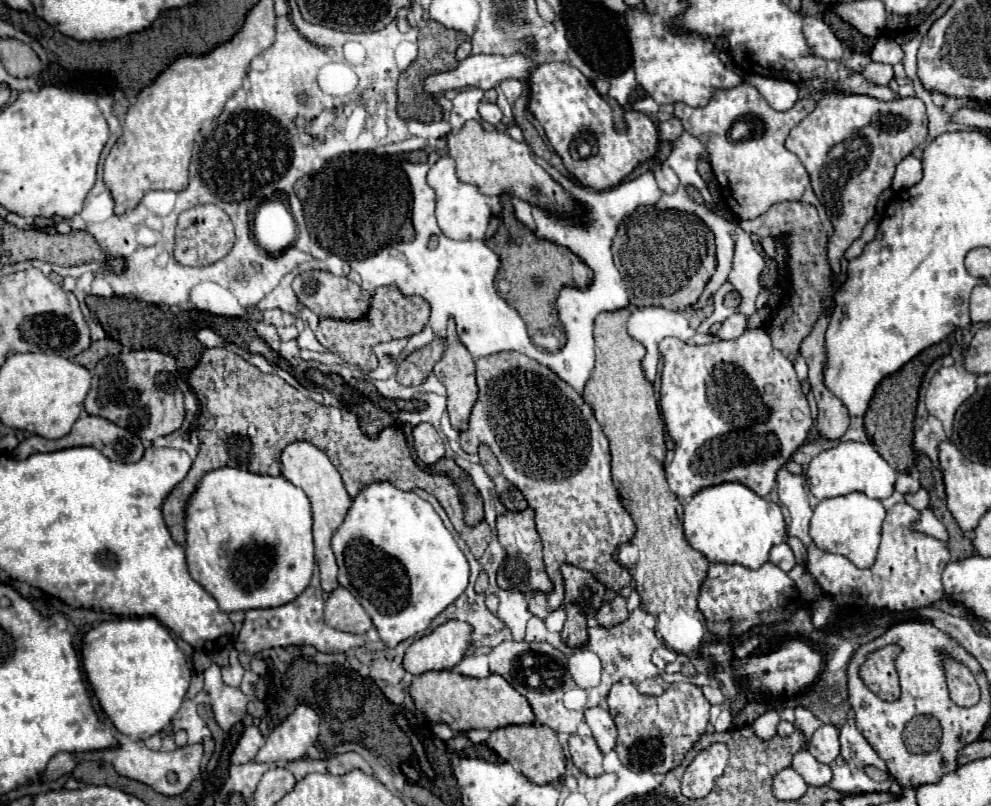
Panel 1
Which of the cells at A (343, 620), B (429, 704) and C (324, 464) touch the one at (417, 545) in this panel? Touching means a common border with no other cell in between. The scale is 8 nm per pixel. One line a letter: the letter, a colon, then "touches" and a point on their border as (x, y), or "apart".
A: touches (359, 603)
B: apart
C: touches (331, 540)

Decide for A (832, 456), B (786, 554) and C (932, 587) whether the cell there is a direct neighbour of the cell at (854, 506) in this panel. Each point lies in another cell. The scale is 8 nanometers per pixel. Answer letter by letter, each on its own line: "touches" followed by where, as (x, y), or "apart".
A: touches (853, 491)
B: apart
C: touches (846, 557)

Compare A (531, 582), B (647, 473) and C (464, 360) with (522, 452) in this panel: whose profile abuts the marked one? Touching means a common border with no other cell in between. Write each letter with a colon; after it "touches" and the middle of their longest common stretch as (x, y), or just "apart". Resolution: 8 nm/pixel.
A: touches (541, 553)
B: touches (605, 437)
C: touches (476, 398)

